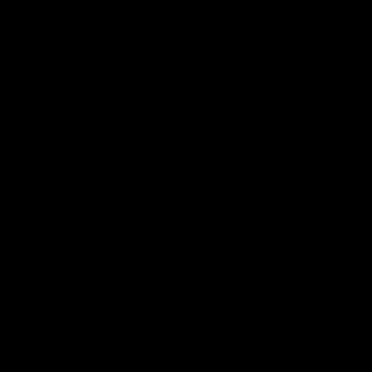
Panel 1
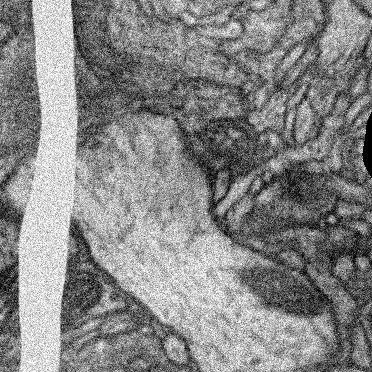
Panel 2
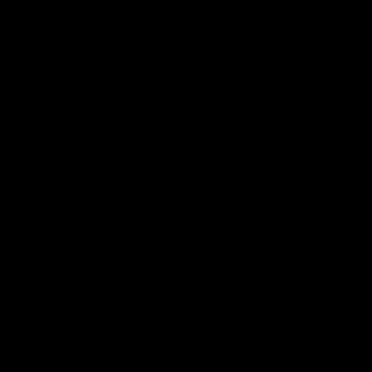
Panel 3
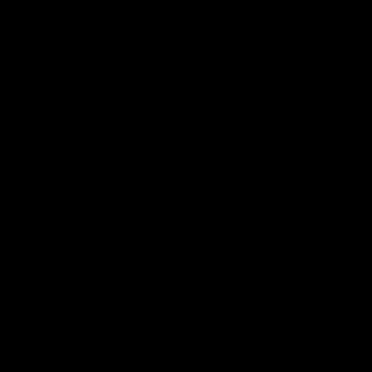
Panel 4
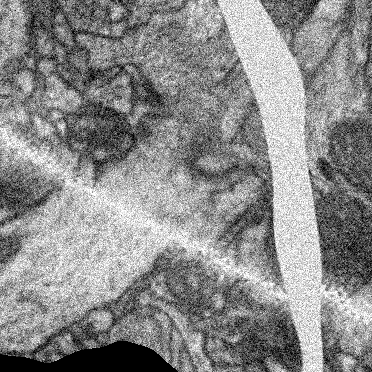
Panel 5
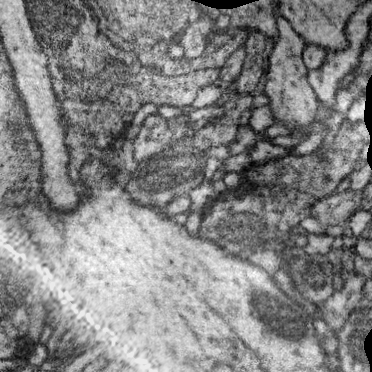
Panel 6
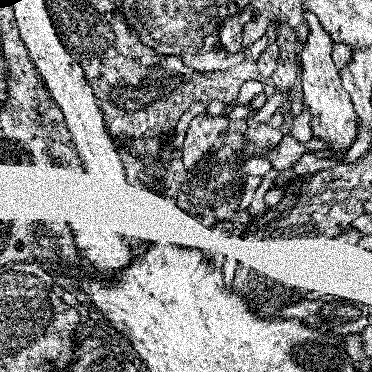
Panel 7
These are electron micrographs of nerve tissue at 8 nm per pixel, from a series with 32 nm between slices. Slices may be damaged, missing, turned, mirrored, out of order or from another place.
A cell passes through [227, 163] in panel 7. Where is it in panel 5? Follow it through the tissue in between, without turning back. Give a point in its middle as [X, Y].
[102, 134]

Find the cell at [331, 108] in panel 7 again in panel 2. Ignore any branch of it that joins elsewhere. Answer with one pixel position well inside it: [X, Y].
[345, 37]

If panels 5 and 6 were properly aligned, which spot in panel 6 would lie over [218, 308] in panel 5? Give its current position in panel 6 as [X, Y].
[33, 362]

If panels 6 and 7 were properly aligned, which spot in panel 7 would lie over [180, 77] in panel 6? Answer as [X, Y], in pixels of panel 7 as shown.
[224, 72]

